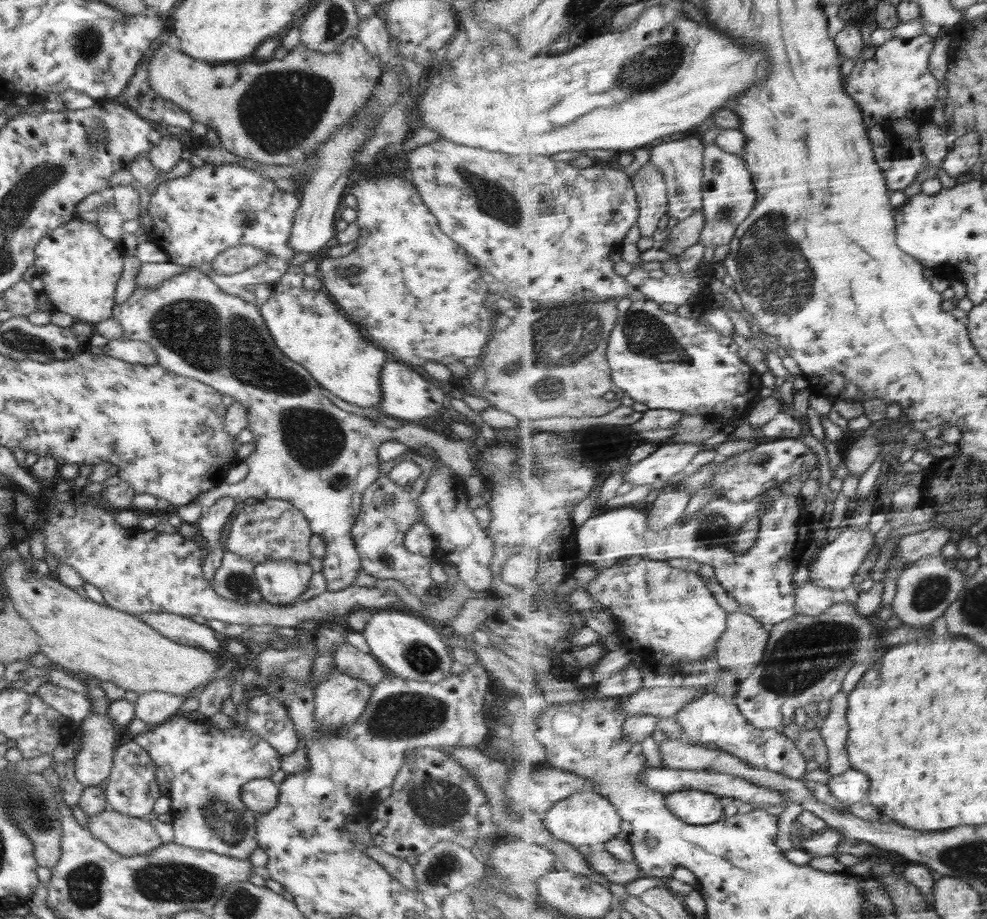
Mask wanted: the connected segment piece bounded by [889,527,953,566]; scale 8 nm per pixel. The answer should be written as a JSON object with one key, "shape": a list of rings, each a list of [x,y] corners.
{"shape":[[[933,527],[930,530],[904,537],[898,544],[889,565],[892,566],[896,557],[914,564],[929,556],[942,554],[944,546],[952,540],[952,532],[953,530],[946,527]]]}

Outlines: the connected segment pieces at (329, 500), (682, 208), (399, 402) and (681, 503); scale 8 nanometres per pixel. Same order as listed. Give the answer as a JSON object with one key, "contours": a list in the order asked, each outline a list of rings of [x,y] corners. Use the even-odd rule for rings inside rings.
{"contours":[[[[196,268],[175,274],[156,287],[137,286],[133,293],[128,294],[128,299],[120,304],[115,303],[112,318],[120,322],[124,339],[145,342],[156,352],[158,365],[169,372],[204,382],[204,385],[210,386],[221,396],[230,395],[246,410],[246,428],[252,433],[256,445],[254,452],[242,461],[248,466],[248,476],[235,484],[222,482],[219,488],[198,495],[194,502],[200,504],[204,511],[216,500],[226,496],[234,498],[240,505],[247,498],[291,502],[306,517],[313,535],[320,536],[326,542],[326,556],[322,560],[326,592],[342,592],[356,582],[361,562],[351,531],[355,524],[355,514],[360,511],[362,494],[381,476],[378,448],[384,442],[396,440],[415,450],[418,446],[428,446],[435,451],[438,462],[448,466],[462,481],[464,477],[475,473],[468,455],[468,449],[474,444],[472,439],[450,441],[432,430],[418,428],[418,425],[389,430],[380,422],[347,413],[332,404],[332,400],[322,394],[322,386],[310,376],[310,372],[280,352],[258,305],[244,301],[242,295],[224,292]]],[[[685,138],[664,142],[651,148],[650,160],[656,163],[668,183],[669,216],[680,221],[687,220],[692,215],[703,210],[705,206],[704,190],[704,160],[706,146],[700,138]]],[[[387,360],[382,367],[379,376],[379,390],[381,400],[379,412],[391,418],[402,418],[402,420],[420,420],[429,418],[440,409],[446,399],[446,394],[438,386],[434,386],[414,371],[396,360]]],[[[668,487],[666,491],[662,490],[650,509],[651,530],[661,532],[676,525],[688,510],[692,498],[694,498],[692,491],[684,491],[680,487]]]]}

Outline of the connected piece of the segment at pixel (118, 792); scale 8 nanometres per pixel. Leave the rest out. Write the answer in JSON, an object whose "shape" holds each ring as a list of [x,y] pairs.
{"shape":[[[131,739],[115,748],[113,767],[106,781],[106,802],[116,812],[141,819],[153,815],[154,802],[161,796],[156,781],[156,764],[136,741]]]}

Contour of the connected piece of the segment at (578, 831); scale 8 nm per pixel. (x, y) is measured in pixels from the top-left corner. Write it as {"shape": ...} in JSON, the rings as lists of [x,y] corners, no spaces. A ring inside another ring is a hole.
{"shape":[[[584,791],[576,793],[560,801],[552,810],[544,815],[546,826],[555,837],[572,843],[575,846],[586,844],[595,849],[602,848],[605,843],[620,836],[622,831],[622,814],[618,807],[600,792]]]}

